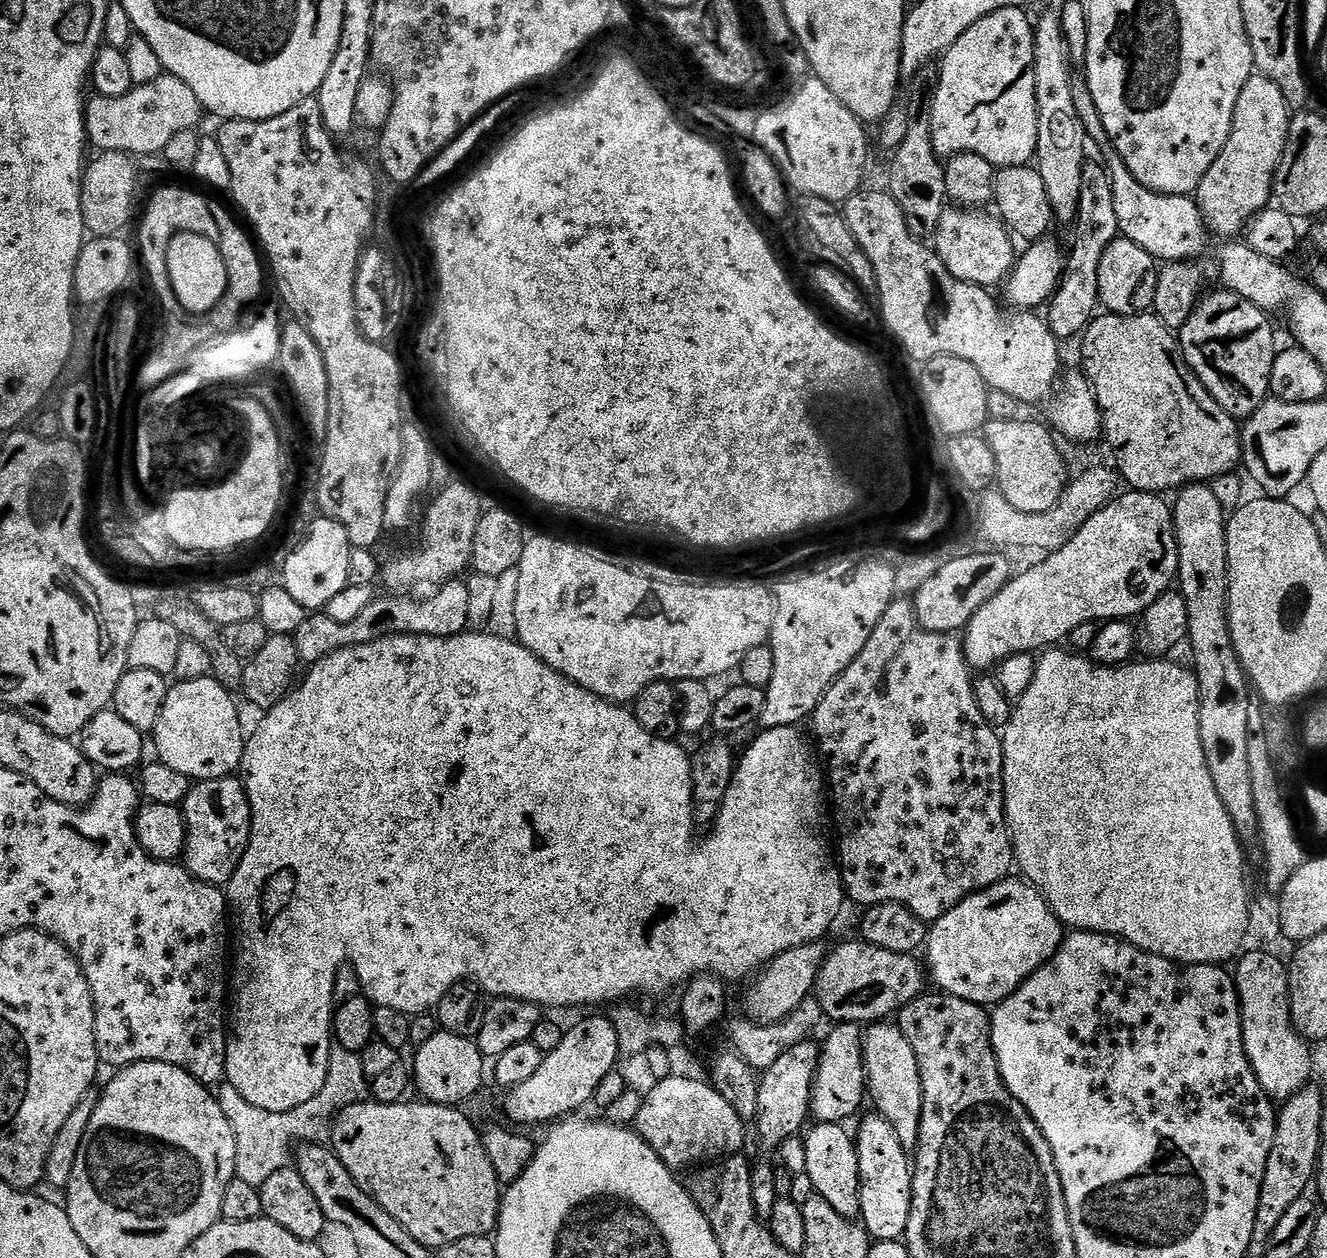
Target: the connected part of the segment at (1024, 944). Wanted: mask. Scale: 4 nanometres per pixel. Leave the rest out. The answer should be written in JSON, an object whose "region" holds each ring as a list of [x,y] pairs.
{"region":[[[997,878],[991,884],[960,897],[931,921],[932,928],[930,924],[926,932],[926,968],[931,979],[932,976],[936,979],[941,993],[969,1000],[977,1006],[983,1005],[984,996],[990,995],[999,984],[1010,983],[1016,975],[1027,977],[1045,963],[1046,954],[1060,947],[1062,925],[1044,901],[1044,895],[1023,879],[1004,879]]]}

